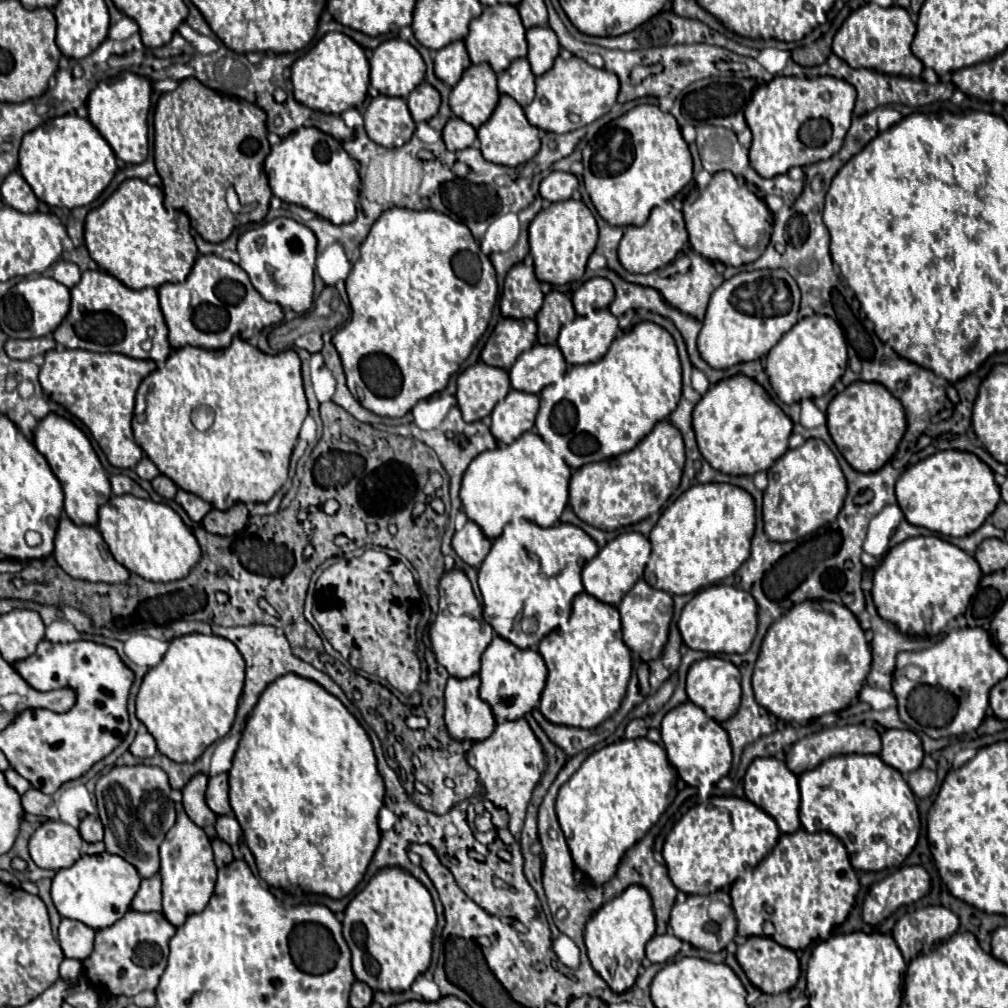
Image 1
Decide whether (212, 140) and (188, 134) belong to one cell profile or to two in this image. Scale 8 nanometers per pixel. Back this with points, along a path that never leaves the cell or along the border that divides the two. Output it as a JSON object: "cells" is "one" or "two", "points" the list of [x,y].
{"cells":"one","points":[[199,144]]}

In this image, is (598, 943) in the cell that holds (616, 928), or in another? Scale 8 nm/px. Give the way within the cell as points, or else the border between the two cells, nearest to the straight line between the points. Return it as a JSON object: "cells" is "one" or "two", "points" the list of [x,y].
{"cells":"one","points":[[603,945]]}

